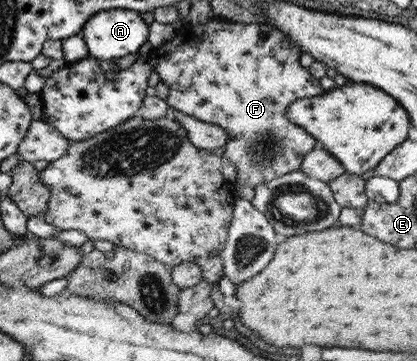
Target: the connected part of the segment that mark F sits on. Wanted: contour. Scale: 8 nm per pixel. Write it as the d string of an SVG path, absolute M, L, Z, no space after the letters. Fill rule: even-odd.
M210 19L206 23L199 25L198 32L189 27L180 28L178 33L174 35L168 42L161 44L155 48L157 55L161 57L160 62L153 65L152 71L159 76L159 81L163 82L163 85L167 87L167 97L165 103L169 109L180 111L182 114L190 115L195 119L201 120L205 123L211 123L224 129L224 132L228 135L228 142L224 145L224 152L220 155L221 161L224 166L229 163L233 163L236 171L236 181L241 185L248 185L249 187L255 187L260 183L265 183L270 179L281 177L286 173L297 171L301 165L303 158L309 150L317 146L316 139L313 139L309 133L307 133L302 127L297 124L291 123L286 116L288 105L293 103L296 99L310 98L316 95L321 95L325 90L319 86L318 79L312 77L307 69L303 69L299 64L300 51L297 44L291 41L288 37L285 37L279 30L276 30L269 24L245 24L242 22L231 22L223 19Z

